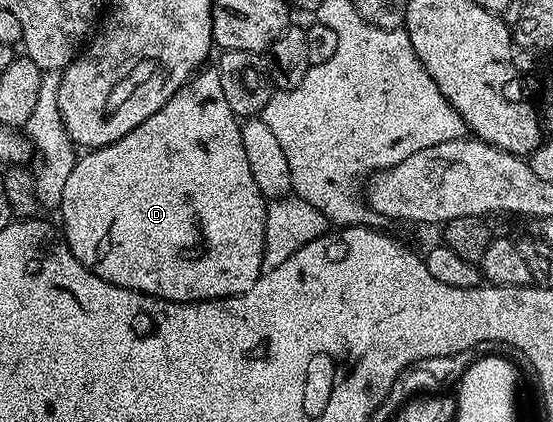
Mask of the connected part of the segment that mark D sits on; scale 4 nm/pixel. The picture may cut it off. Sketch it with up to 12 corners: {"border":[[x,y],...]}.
{"border":[[216,67],[78,155],[65,243],[120,288],[226,300],[267,201]]}

